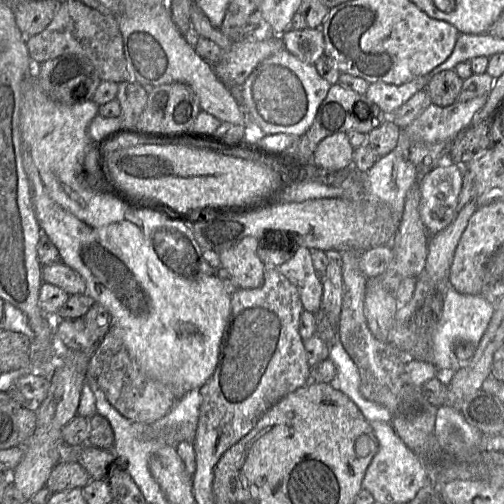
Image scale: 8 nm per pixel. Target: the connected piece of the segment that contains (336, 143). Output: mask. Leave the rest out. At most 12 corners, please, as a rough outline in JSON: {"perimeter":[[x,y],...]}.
{"perimeter":[[347,133],[324,138],[312,168],[334,173],[353,167],[354,148]]}

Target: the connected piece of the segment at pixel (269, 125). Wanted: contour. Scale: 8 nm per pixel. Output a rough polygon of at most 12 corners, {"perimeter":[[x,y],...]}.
{"perimeter":[[283,49],[240,86],[264,134],[311,127],[331,84]]}

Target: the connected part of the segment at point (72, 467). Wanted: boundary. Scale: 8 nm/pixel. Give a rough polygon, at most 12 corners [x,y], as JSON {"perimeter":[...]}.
{"perimeter":[[60,461],[46,487],[52,492],[84,488],[91,482],[76,461]]}

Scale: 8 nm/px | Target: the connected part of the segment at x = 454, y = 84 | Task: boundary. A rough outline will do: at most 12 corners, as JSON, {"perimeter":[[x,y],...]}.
{"perimeter":[[454,69],[432,76],[426,86],[431,103],[457,102],[463,80]]}

